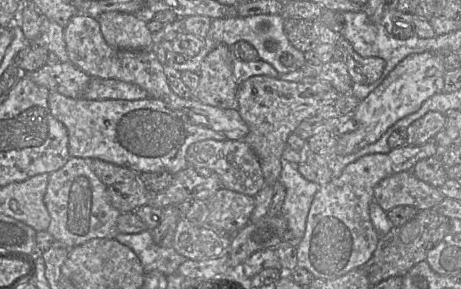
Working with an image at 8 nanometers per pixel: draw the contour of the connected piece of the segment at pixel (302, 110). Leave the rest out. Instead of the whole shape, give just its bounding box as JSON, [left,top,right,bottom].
[236,75,339,185]

